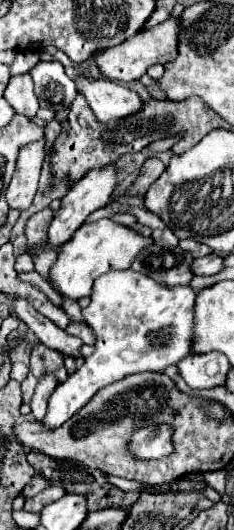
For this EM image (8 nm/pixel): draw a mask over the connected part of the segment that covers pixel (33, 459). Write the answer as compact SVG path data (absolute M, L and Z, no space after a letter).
M29 451L27 453L27 461L33 465L35 475L29 481L29 485L23 489L23 493L29 493L29 497L33 497L37 491L43 491L45 487L51 485L59 485L63 487L67 493L79 493L87 499L87 507L89 509L105 509L105 505L133 505L139 499L139 491L121 491L113 485L109 485L105 481L105 475L97 469L89 469L85 465L77 465L75 461L61 461L61 459L51 459L49 455L37 453L37 451Z

